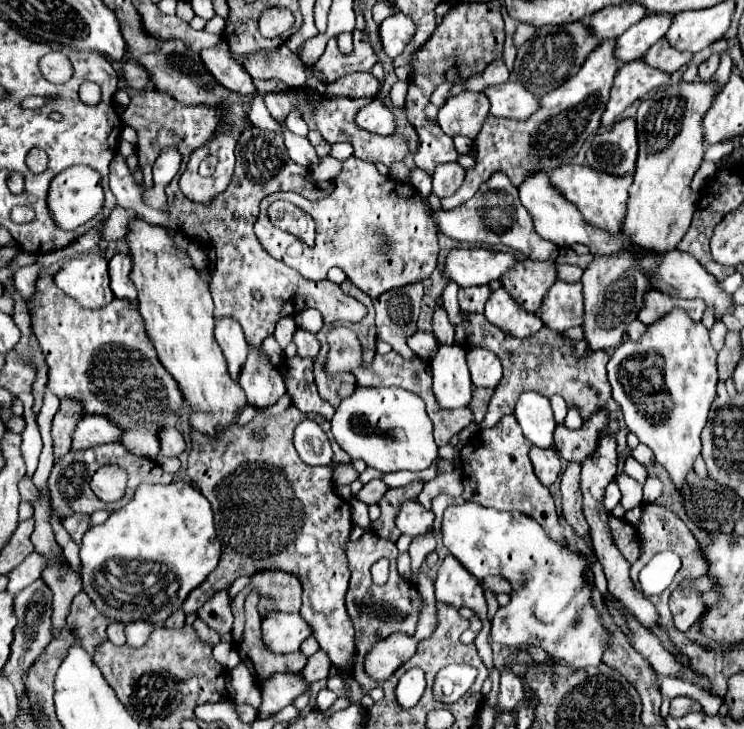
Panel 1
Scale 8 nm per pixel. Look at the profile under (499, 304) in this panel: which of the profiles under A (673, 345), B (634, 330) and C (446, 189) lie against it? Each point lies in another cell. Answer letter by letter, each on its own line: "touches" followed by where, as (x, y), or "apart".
A: apart
B: apart
C: apart

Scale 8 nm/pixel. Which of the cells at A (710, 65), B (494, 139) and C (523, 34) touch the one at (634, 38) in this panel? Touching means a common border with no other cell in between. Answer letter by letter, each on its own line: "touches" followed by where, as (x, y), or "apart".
A: apart
B: touches (614, 53)
C: apart

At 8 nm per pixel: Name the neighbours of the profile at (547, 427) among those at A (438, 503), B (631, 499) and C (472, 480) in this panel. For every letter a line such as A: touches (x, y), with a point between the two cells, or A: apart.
A: apart
B: apart
C: touches (522, 431)

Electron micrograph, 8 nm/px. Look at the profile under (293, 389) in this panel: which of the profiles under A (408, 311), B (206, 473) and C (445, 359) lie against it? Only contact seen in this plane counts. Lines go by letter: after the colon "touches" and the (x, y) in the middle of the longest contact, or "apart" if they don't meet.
A: apart
B: touches (300, 410)
C: apart

